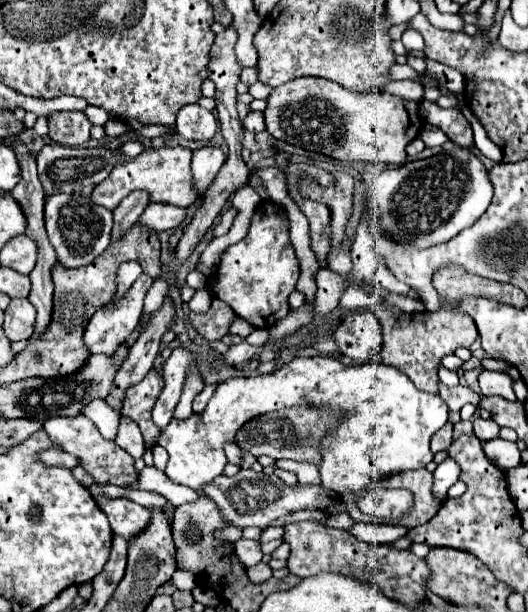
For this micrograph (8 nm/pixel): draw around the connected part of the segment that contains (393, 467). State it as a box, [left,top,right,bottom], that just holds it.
[158,356,448,496]

